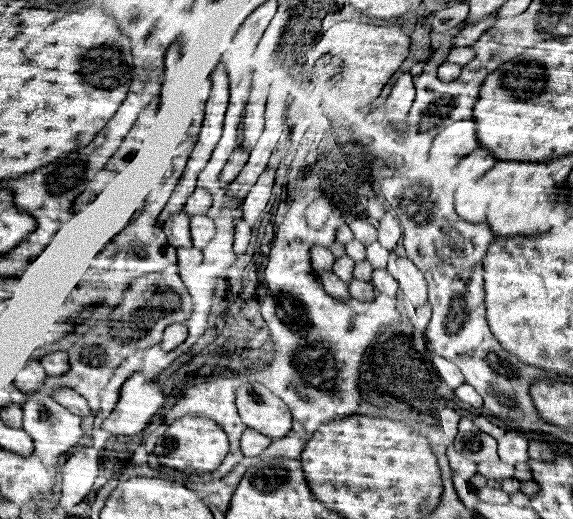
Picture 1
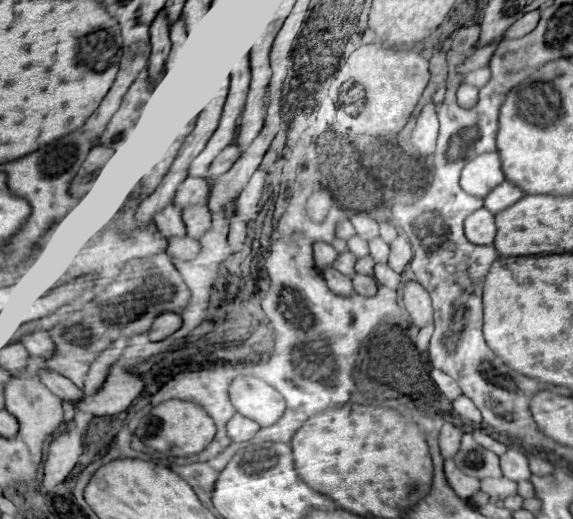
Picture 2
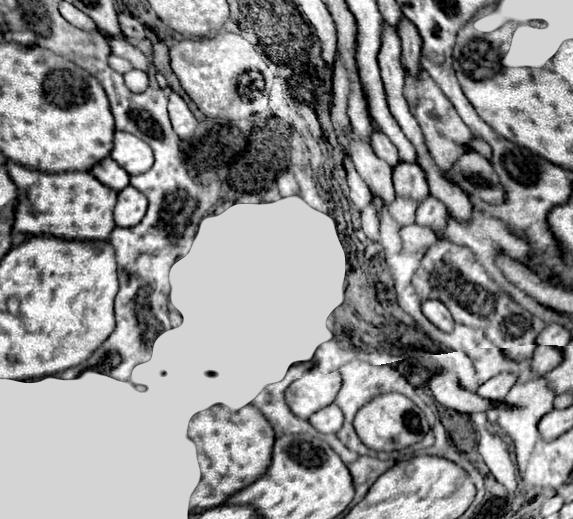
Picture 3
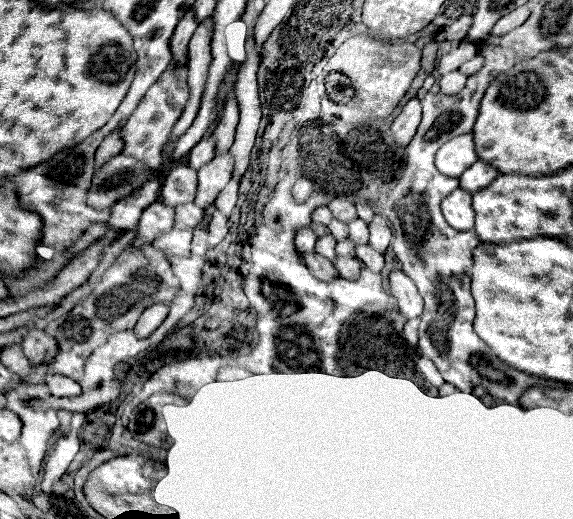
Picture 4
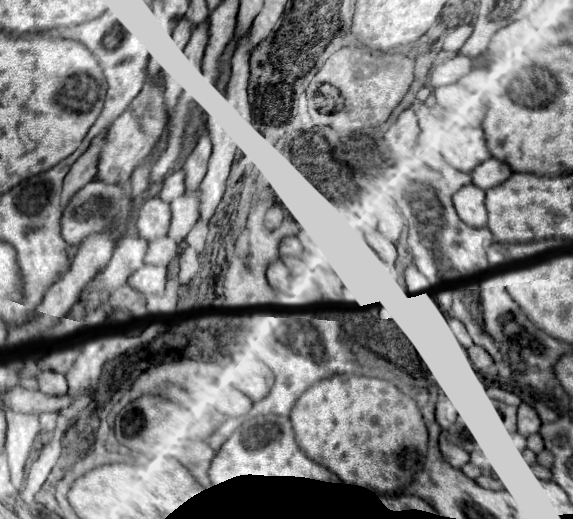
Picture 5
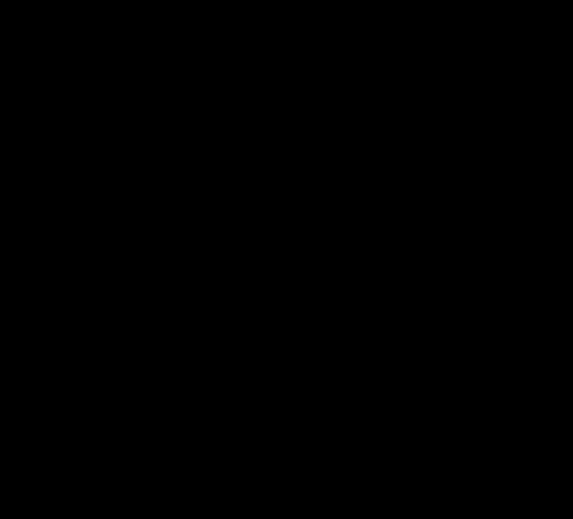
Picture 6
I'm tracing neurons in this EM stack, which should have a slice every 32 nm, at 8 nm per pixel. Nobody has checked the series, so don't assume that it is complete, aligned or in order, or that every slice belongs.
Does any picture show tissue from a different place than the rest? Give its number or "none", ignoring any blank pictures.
none

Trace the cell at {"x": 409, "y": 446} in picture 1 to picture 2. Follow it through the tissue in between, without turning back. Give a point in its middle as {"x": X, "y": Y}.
{"x": 369, "y": 460}

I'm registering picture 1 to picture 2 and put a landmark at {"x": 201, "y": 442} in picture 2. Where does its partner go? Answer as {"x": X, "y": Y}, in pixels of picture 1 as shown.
{"x": 215, "y": 460}

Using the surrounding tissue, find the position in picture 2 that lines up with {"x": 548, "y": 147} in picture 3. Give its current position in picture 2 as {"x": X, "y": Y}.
{"x": 30, "y": 140}

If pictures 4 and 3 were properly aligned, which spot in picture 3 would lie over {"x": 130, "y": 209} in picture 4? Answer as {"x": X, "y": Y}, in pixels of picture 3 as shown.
{"x": 459, "y": 207}

